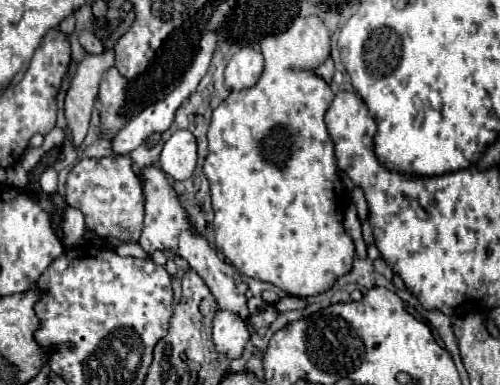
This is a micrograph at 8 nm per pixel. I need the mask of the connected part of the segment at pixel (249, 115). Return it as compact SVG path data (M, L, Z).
M308 16L308 18L296 18L294 24L282 32L282 34L272 34L266 36L260 42L260 50L264 56L264 72L258 80L256 86L240 90L240 92L230 92L230 96L214 110L212 114L212 122L210 122L210 130L208 130L208 144L210 144L210 154L208 160L204 162L204 174L208 172L208 182L210 182L210 192L212 192L212 208L214 208L214 234L216 234L216 246L218 250L222 250L222 254L236 266L236 270L240 274L246 274L250 278L256 278L260 282L270 282L274 286L278 286L280 290L284 290L290 296L298 296L298 298L308 298L308 296L316 296L322 294L326 290L330 290L334 286L334 282L348 274L352 270L352 262L354 262L354 242L352 238L346 234L344 230L344 200L346 200L346 190L342 184L342 178L338 174L338 164L336 164L336 156L334 156L334 142L326 130L324 124L324 112L326 112L326 104L330 102L330 94L326 94L326 82L314 74L314 63L321 65L328 54L330 54L330 34L328 28L324 26L324 22L318 16Z

